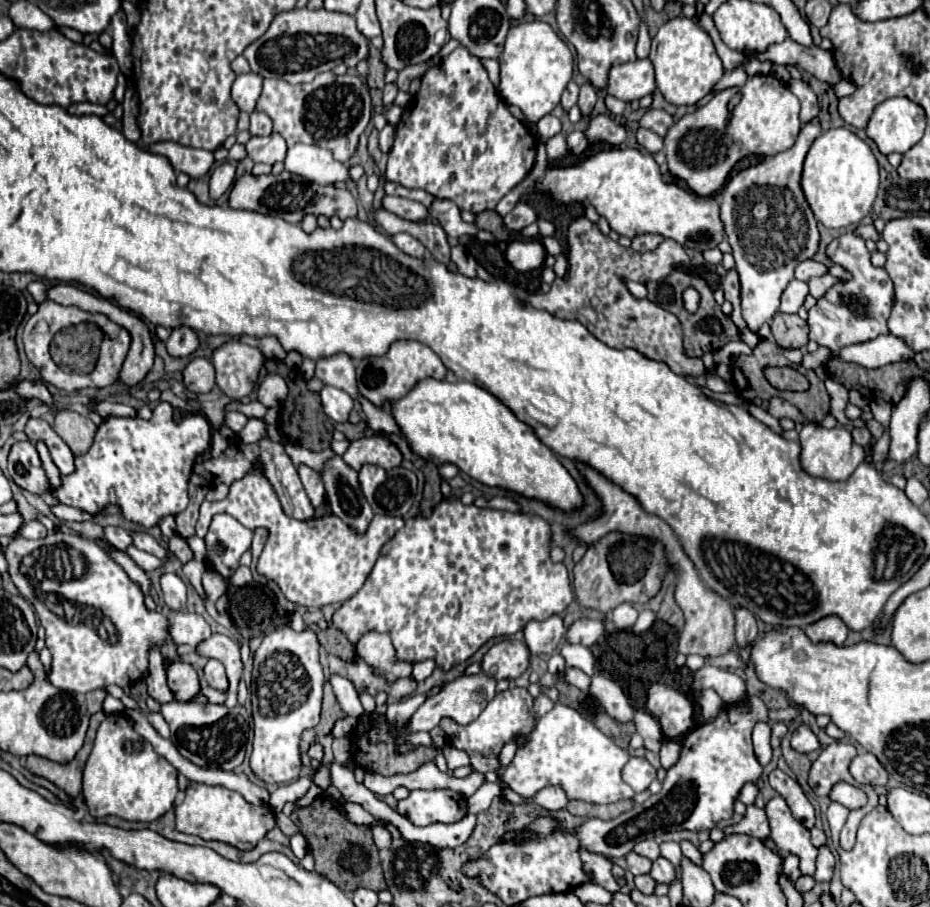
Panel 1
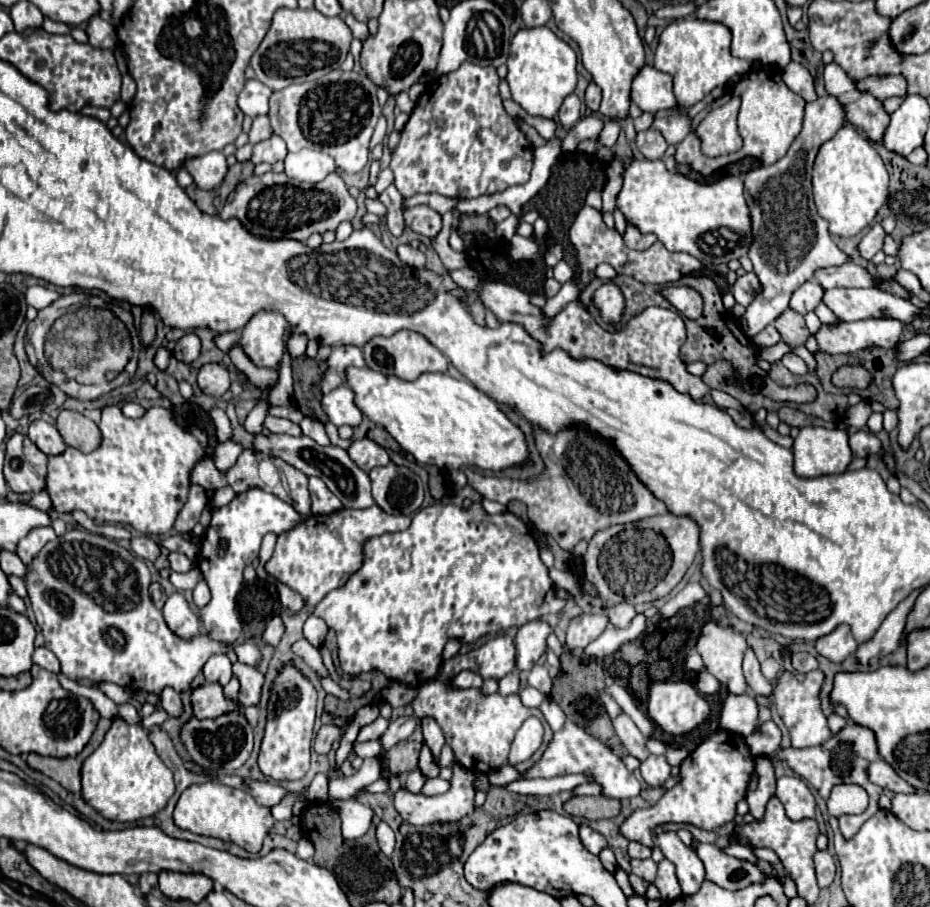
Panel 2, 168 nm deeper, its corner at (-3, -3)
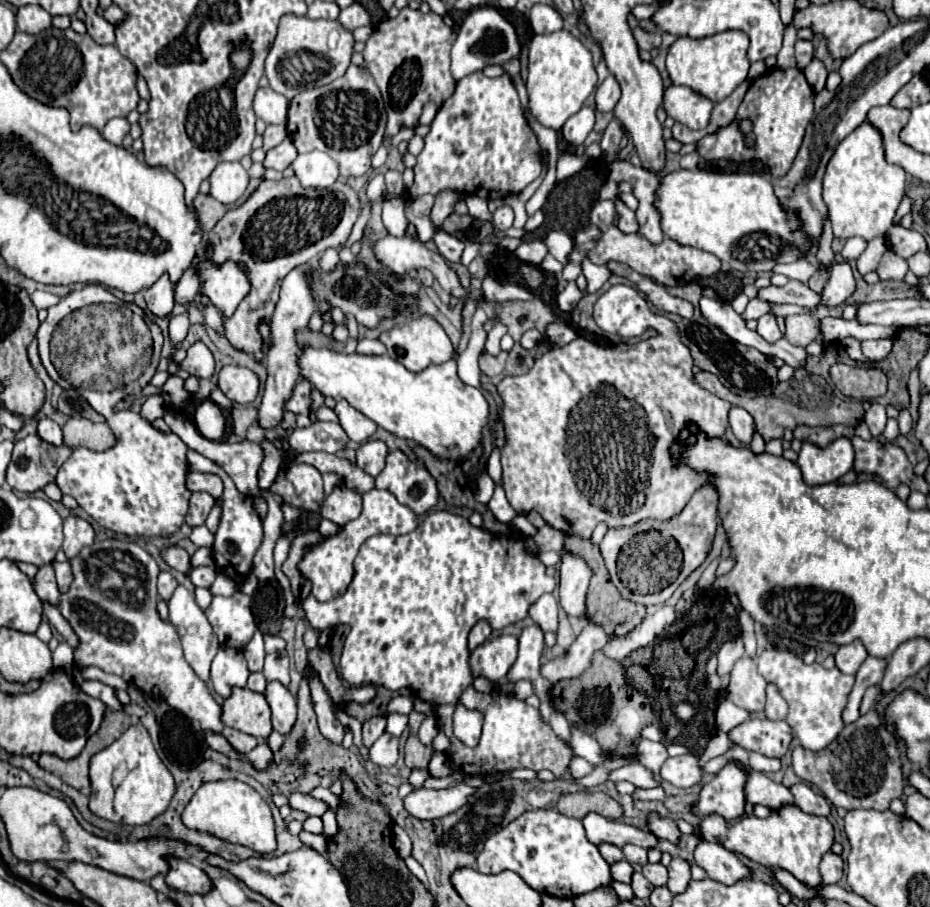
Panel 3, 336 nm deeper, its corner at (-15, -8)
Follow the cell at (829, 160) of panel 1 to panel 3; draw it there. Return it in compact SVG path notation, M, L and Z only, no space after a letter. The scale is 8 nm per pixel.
M864 121L840 141L824 173L824 203L830 213L834 237L862 237L866 241L884 237L892 227L892 219L904 197L904 191L906 171L900 165L886 163L880 131Z

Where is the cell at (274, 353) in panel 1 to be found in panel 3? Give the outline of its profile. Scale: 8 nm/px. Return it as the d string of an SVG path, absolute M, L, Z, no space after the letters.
M202 295L202 299L200 299L200 303L202 303L202 309L204 309L204 321L206 321L206 325L210 325L212 329L216 329L218 333L224 333L224 329L220 329L220 321L222 321L222 315L220 315L220 311L210 303L210 299L206 297L206 295Z

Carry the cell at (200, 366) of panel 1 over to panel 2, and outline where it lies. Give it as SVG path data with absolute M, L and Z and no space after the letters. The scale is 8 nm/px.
M204 364L198 370L198 386L204 394L220 398L230 388L230 374L220 364Z

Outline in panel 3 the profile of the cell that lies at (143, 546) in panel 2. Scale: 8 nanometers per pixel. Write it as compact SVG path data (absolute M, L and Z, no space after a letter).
M168 547L162 551L162 557L172 569L180 573L190 573L190 555L182 547Z

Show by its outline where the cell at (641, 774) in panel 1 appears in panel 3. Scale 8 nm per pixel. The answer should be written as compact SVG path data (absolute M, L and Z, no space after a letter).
M686 753L682 757L672 757L664 761L660 777L674 787L692 787L704 777L704 769L700 767L698 755Z

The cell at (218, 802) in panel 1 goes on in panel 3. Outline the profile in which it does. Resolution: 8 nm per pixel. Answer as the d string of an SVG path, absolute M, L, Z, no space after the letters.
M238 779L204 783L194 793L190 803L186 805L186 809L182 813L182 821L190 829L204 831L218 839L250 847L260 855L268 855L276 849L274 819L272 819L268 803L262 799L262 795L258 791L254 791L250 785L246 785Z

